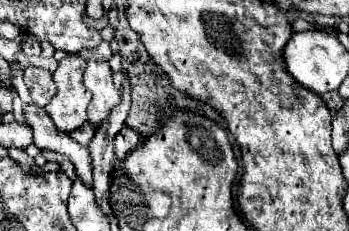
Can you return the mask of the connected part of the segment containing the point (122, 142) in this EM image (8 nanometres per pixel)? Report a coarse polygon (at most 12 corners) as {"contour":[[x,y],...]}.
{"contour":[[128,128],[116,136],[116,156],[124,160],[138,148],[138,136],[128,138]]}

